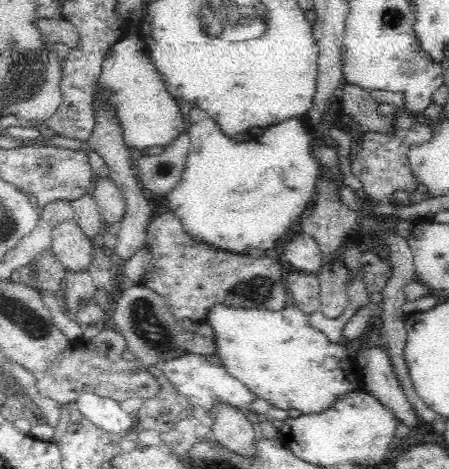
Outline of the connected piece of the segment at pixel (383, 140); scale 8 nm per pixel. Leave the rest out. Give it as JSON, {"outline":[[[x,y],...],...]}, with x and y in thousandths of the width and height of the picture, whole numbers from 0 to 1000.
{"outline":[[[933,262],[898,277],[880,273],[875,284],[822,281],[804,288],[793,303],[793,318],[782,337],[782,365],[808,390],[820,429],[842,435],[871,431],[880,409],[924,409],[929,392],[924,373],[911,348],[915,311],[955,305],[964,299],[964,277],[958,269]]]}

